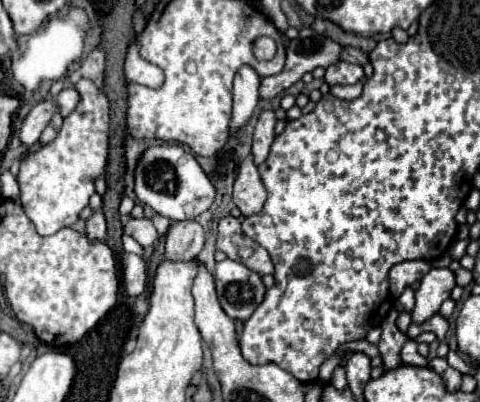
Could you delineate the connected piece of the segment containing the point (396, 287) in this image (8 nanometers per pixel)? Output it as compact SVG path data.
M405 261L405 263L393 265L391 271L389 271L389 289L391 289L391 293L395 297L399 297L405 287L419 281L429 269L431 269L431 265L427 261Z

